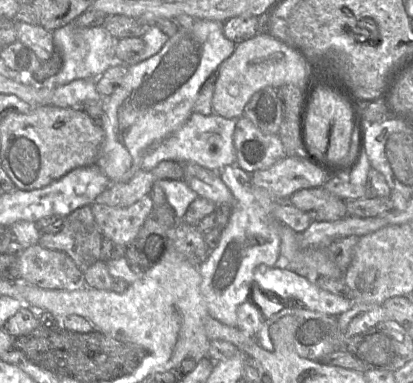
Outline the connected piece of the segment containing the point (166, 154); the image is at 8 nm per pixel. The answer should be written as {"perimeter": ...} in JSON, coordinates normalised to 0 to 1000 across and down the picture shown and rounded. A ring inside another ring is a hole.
{"perimeter":[[[467,292],[453,319],[397,366],[368,381],[349,405],[339,446],[361,446],[392,420],[462,423],[530,446],[571,426],[564,350],[574,311],[547,311],[528,298],[489,300]]]}

